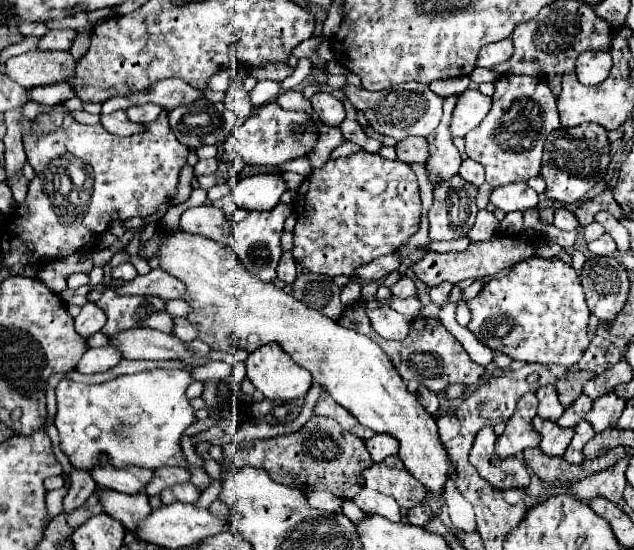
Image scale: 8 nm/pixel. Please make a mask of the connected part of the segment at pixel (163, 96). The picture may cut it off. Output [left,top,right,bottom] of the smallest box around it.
[100,78,202,114]

